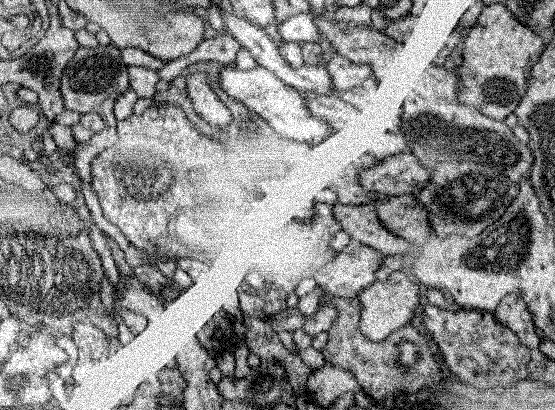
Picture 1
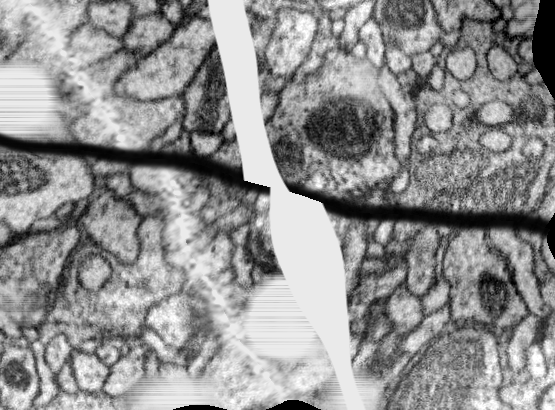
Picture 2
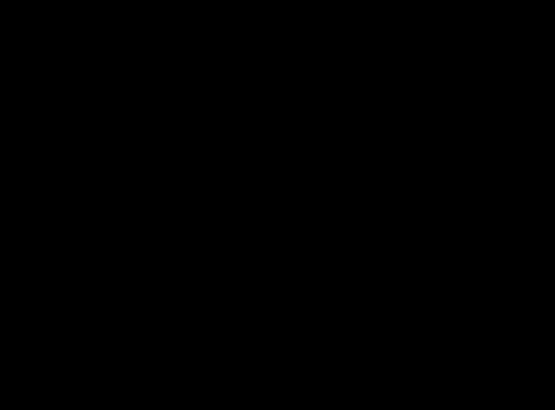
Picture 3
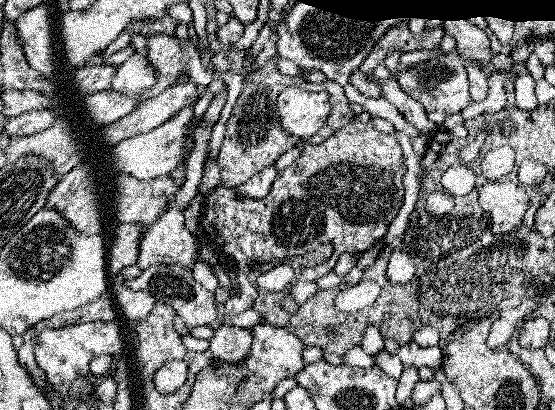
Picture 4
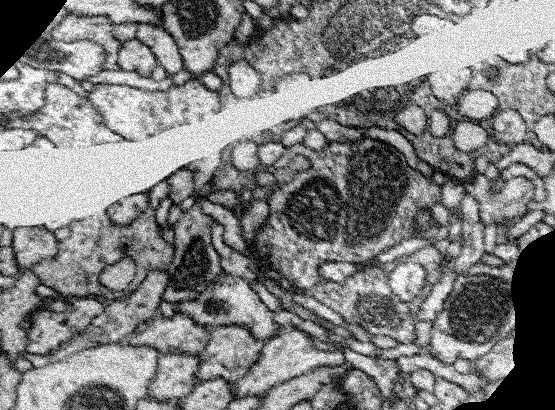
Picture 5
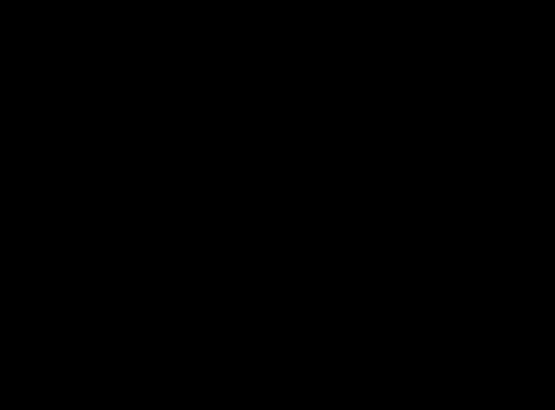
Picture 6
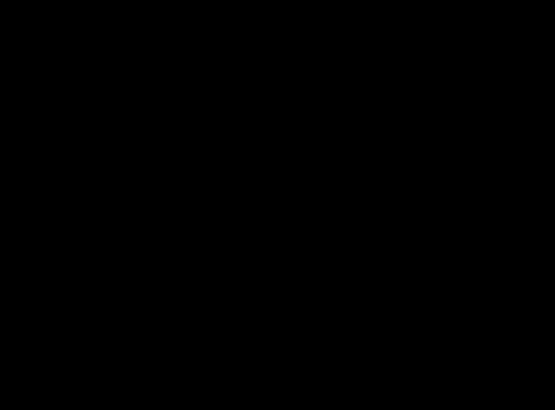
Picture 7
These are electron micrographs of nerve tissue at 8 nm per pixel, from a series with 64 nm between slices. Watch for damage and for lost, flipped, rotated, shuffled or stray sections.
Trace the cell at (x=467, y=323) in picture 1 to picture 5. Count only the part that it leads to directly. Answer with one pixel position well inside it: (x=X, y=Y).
(x=51, y=329)

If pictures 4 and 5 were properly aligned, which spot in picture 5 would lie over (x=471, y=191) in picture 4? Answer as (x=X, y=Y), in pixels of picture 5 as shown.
(x=441, y=104)

